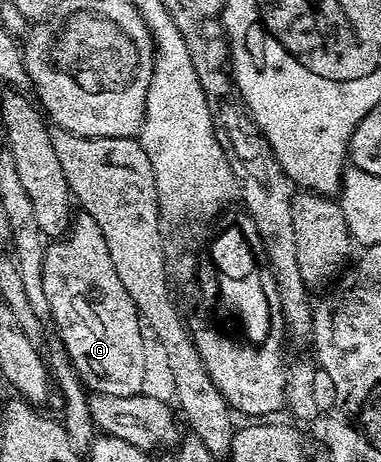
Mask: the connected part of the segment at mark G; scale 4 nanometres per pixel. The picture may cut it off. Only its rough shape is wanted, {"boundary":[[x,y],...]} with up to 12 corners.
{"boundary":[[84,211],[43,292],[86,390],[142,392],[146,334]]}

